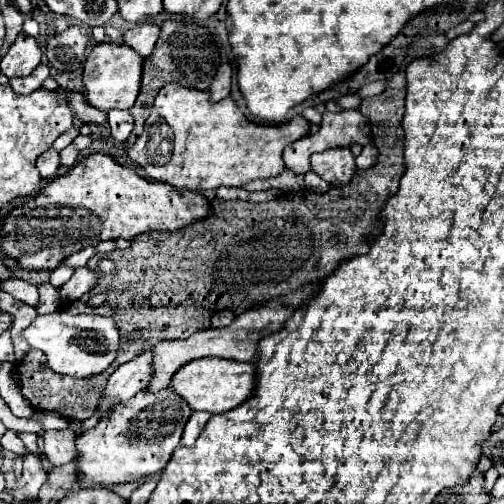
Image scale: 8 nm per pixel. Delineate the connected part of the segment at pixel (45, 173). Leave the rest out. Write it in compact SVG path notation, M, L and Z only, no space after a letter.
M55 148L45 150L39 158L37 158L37 170L43 178L51 178L57 174L57 170L61 168L61 160L59 160L59 152Z

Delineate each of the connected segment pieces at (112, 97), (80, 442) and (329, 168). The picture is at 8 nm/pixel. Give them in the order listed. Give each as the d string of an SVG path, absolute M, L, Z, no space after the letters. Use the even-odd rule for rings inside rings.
M101 42L93 46L89 52L89 58L83 66L83 84L87 88L85 98L91 106L109 112L113 108L129 110L139 94L141 88L141 74L143 74L143 62L145 58L131 50L127 44L117 42Z
M161 390L161 392L137 392L131 400L119 402L113 406L95 428L87 430L83 436L77 438L77 468L79 468L79 480L85 488L91 486L101 486L101 484L121 484L121 482L135 482L145 476L157 474L159 470L165 468L169 462L173 450L179 446L185 422L189 420L191 410L189 404L173 390Z
M325 150L325 154L313 154L313 170L333 186L349 184L355 176L355 158L351 150Z

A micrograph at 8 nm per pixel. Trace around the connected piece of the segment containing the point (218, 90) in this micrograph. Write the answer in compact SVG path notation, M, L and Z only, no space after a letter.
M223 64L223 66L217 70L217 76L213 78L211 88L209 88L213 102L219 102L219 100L223 100L225 96L229 96L229 92L231 92L231 74L233 74L233 70L231 70L229 64Z

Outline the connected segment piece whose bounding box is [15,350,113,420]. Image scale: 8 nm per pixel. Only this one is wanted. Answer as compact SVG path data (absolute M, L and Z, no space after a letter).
M29 350L25 354L25 358L21 362L17 362L15 372L19 374L19 382L21 382L21 390L23 396L27 398L27 402L35 408L35 410L45 410L45 412L55 412L67 420L87 420L95 414L97 404L101 402L101 396L107 386L111 366L109 370L105 370L105 374L99 374L97 378L69 378L69 376L61 376L57 372L53 372L49 366L45 366L45 354L39 350Z

